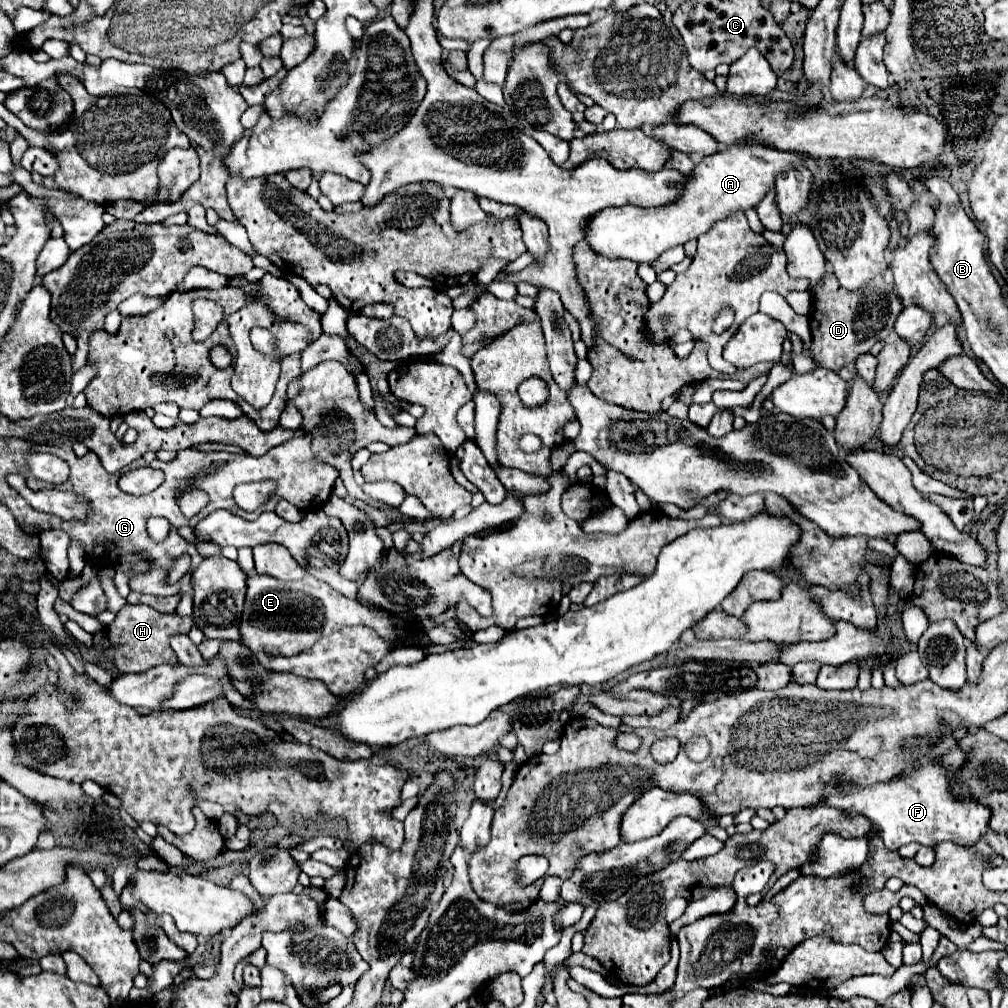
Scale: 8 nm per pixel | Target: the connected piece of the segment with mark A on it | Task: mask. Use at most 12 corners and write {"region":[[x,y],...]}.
{"region":[[753,141],[697,163],[675,201],[603,209],[597,253],[653,263],[755,207],[805,157]]}

